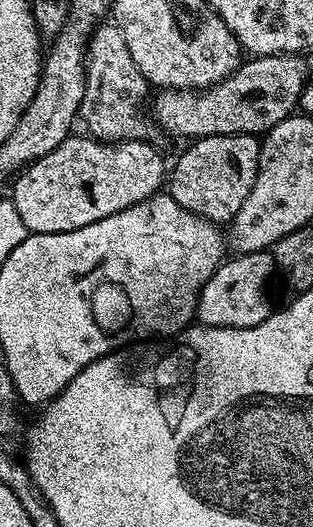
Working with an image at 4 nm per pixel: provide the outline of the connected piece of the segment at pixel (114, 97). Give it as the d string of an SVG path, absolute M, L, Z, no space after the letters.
M100 22L92 31L86 65L85 97L81 97L78 118L91 130L88 132L104 143L141 139L145 143L158 144L161 136L159 124L149 119L147 123L143 116L143 102L149 92L148 81L141 69L137 69L137 61L133 61L133 53L129 53L129 45L125 45L125 37L121 37L121 29L114 22Z

